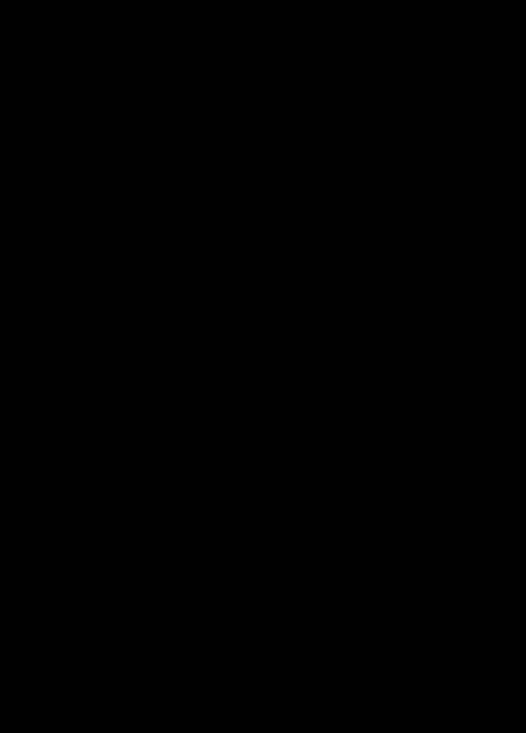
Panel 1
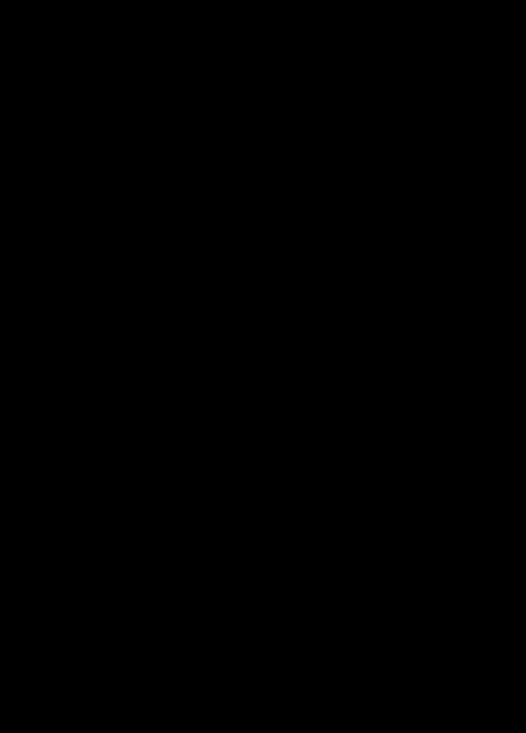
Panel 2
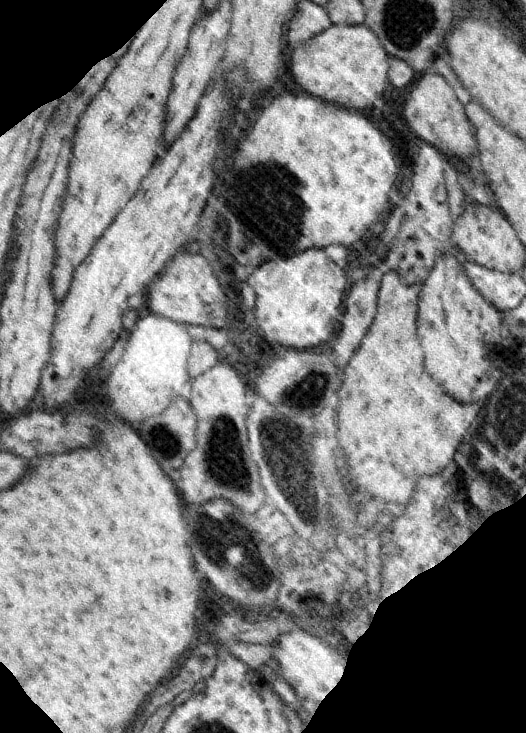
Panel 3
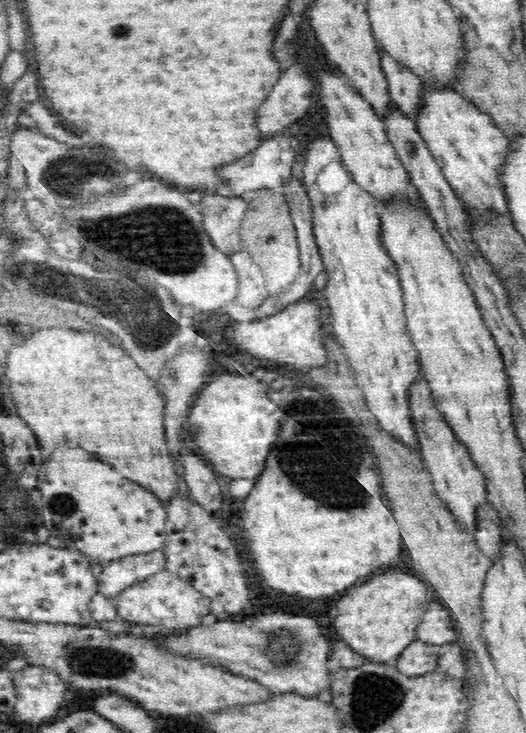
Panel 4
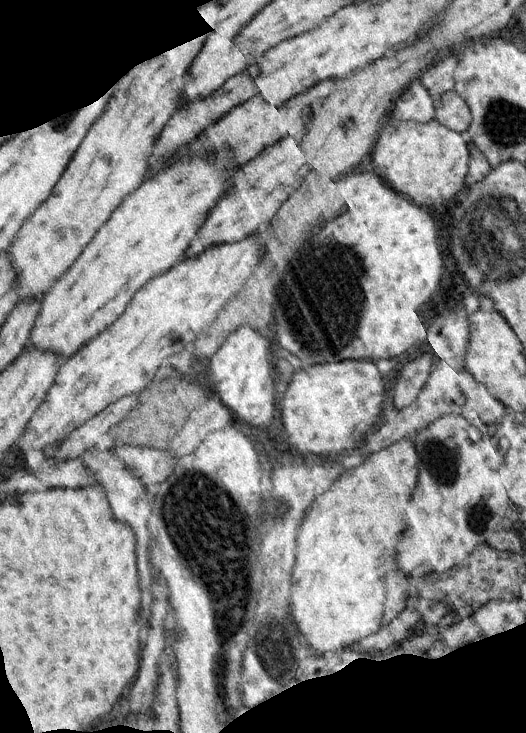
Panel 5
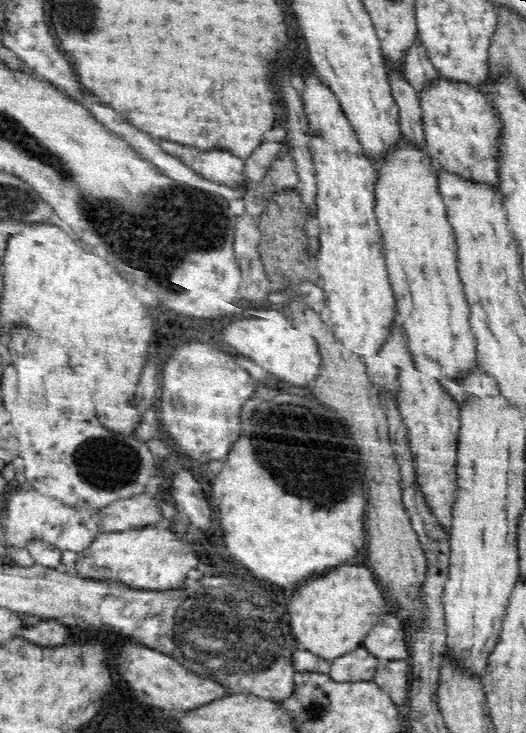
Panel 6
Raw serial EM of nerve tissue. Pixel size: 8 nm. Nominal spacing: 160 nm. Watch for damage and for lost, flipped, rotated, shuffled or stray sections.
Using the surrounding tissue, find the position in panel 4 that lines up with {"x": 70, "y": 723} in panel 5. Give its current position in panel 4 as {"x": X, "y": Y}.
{"x": 23, "y": 33}

